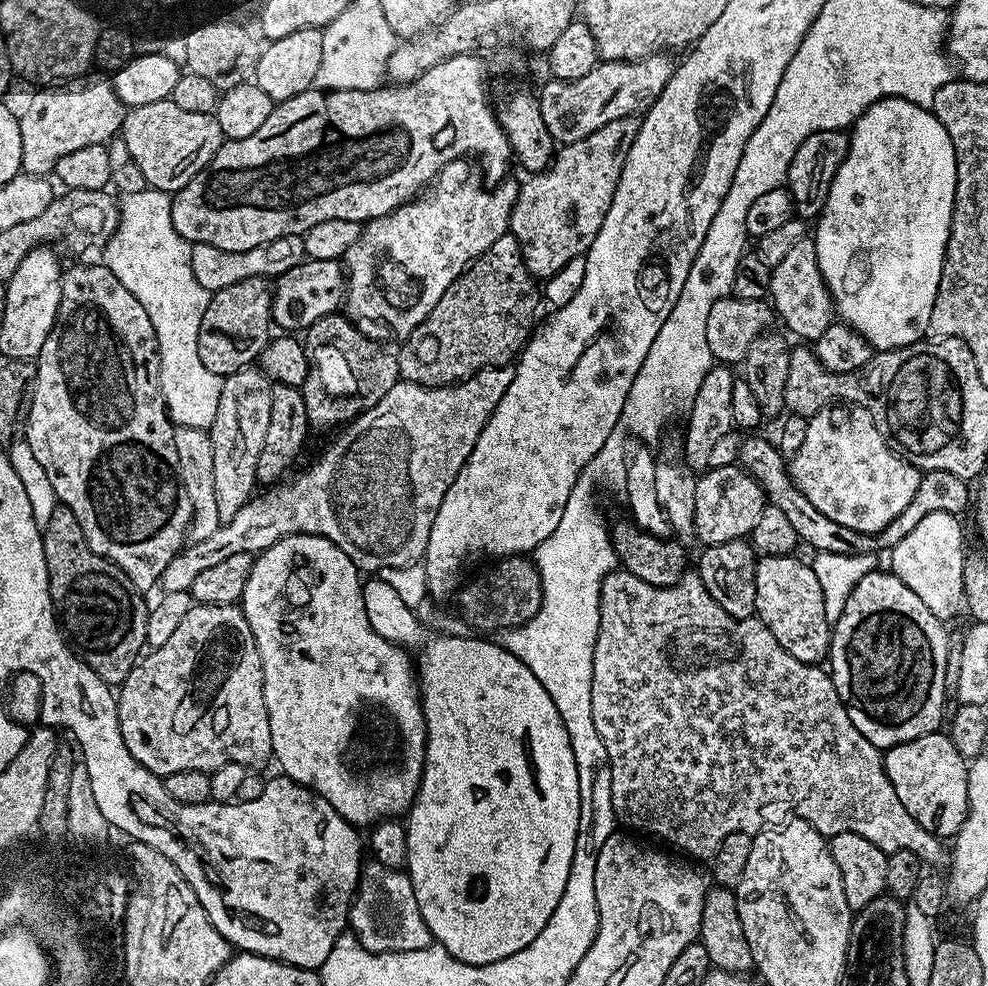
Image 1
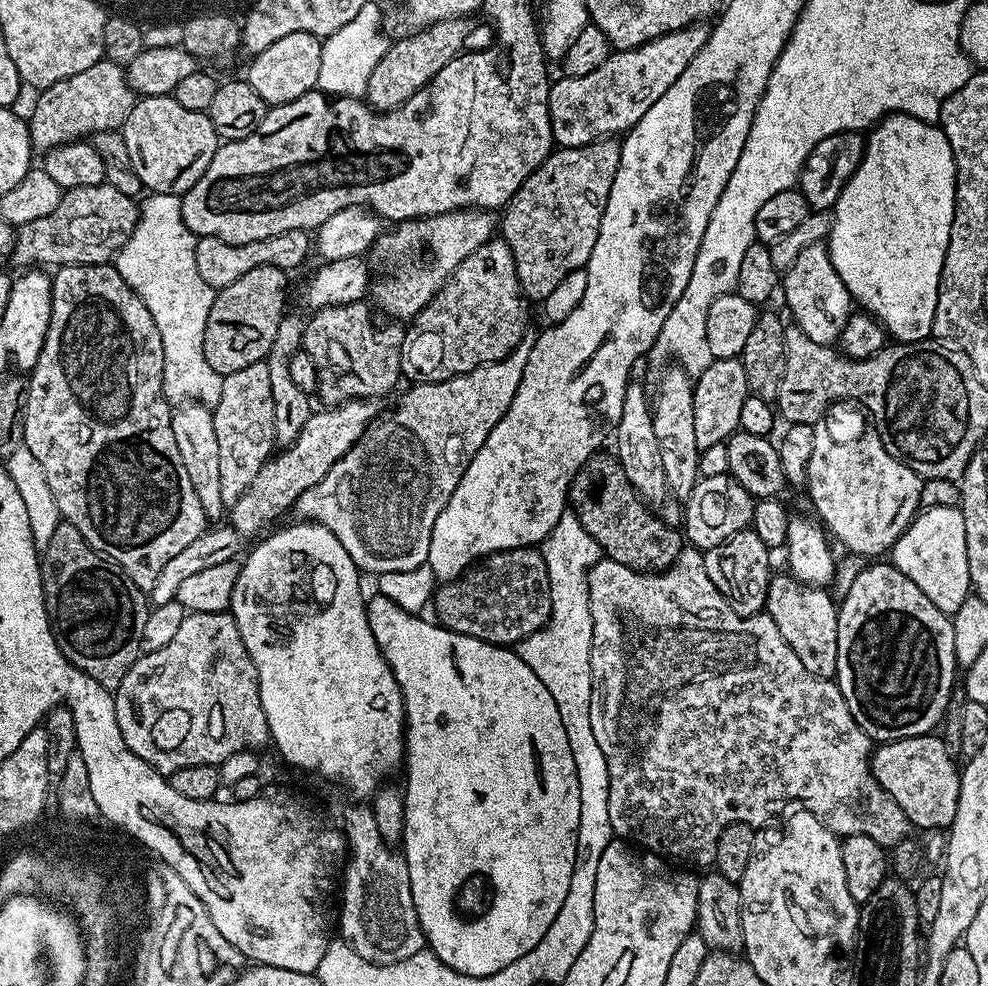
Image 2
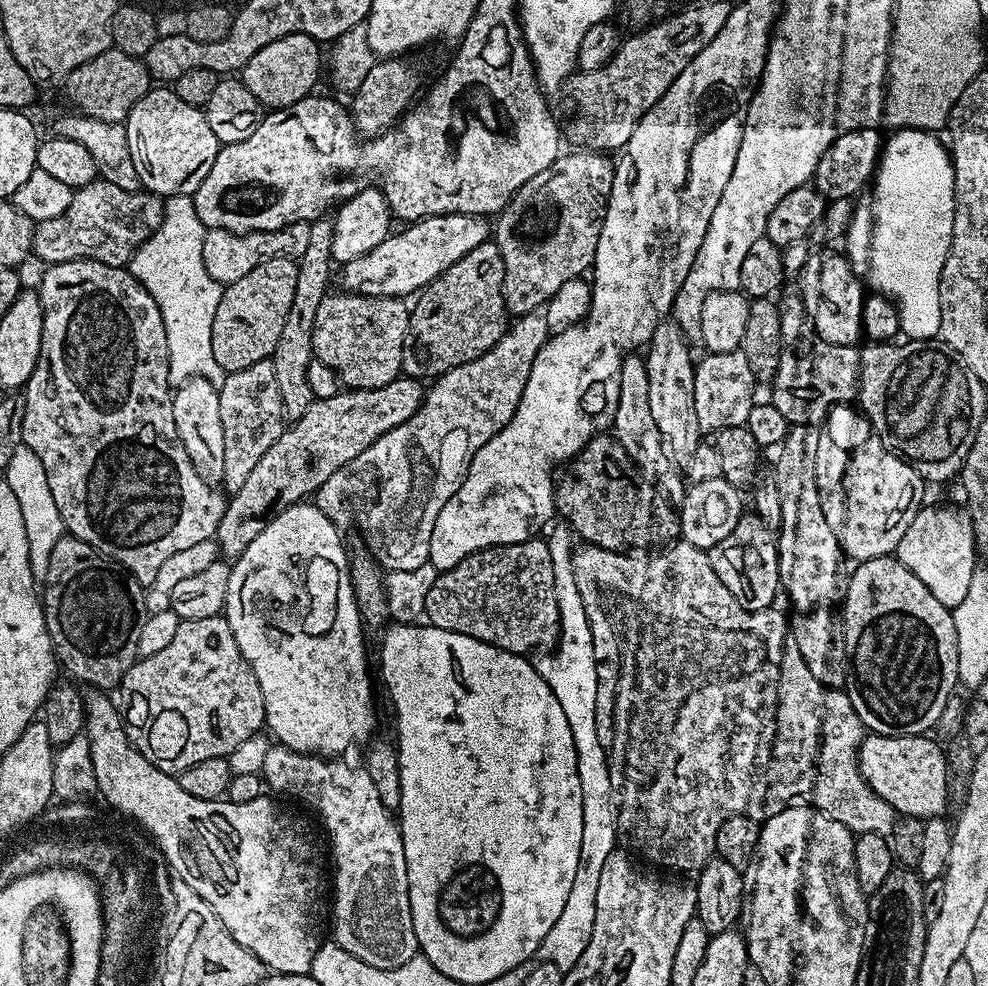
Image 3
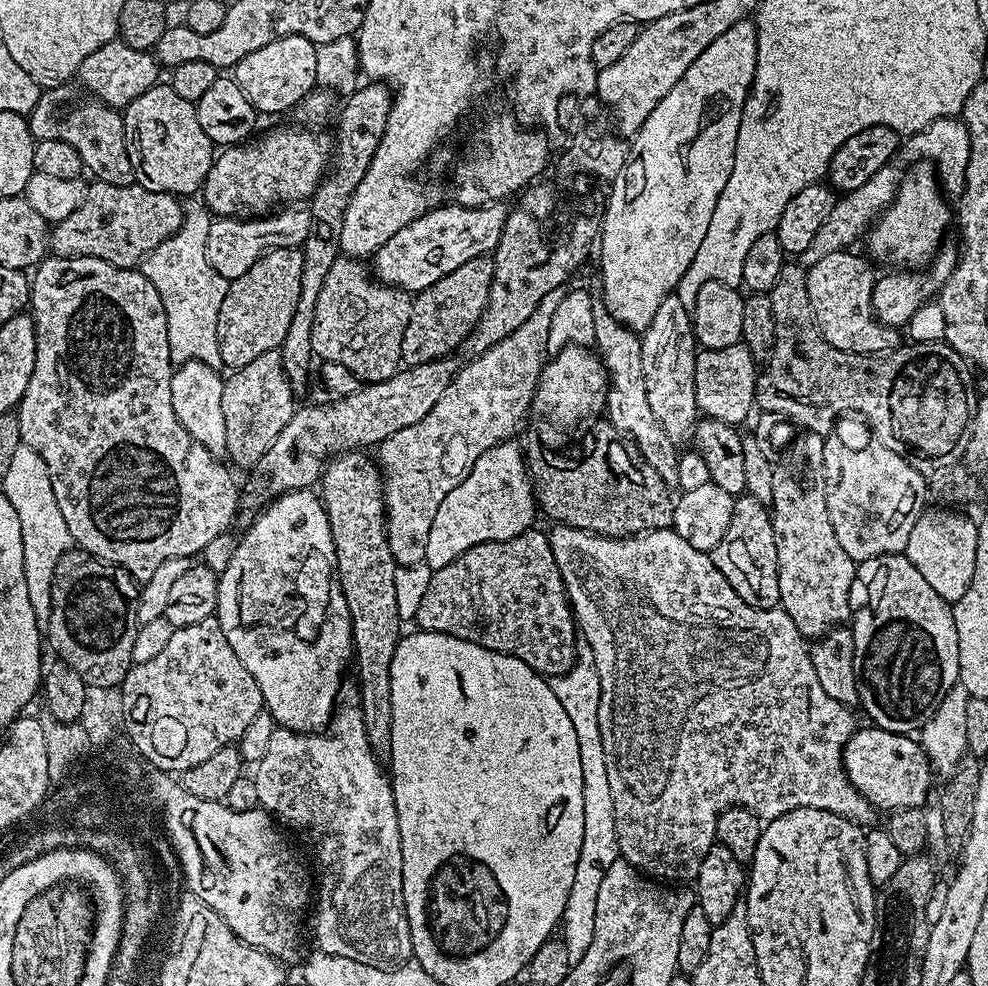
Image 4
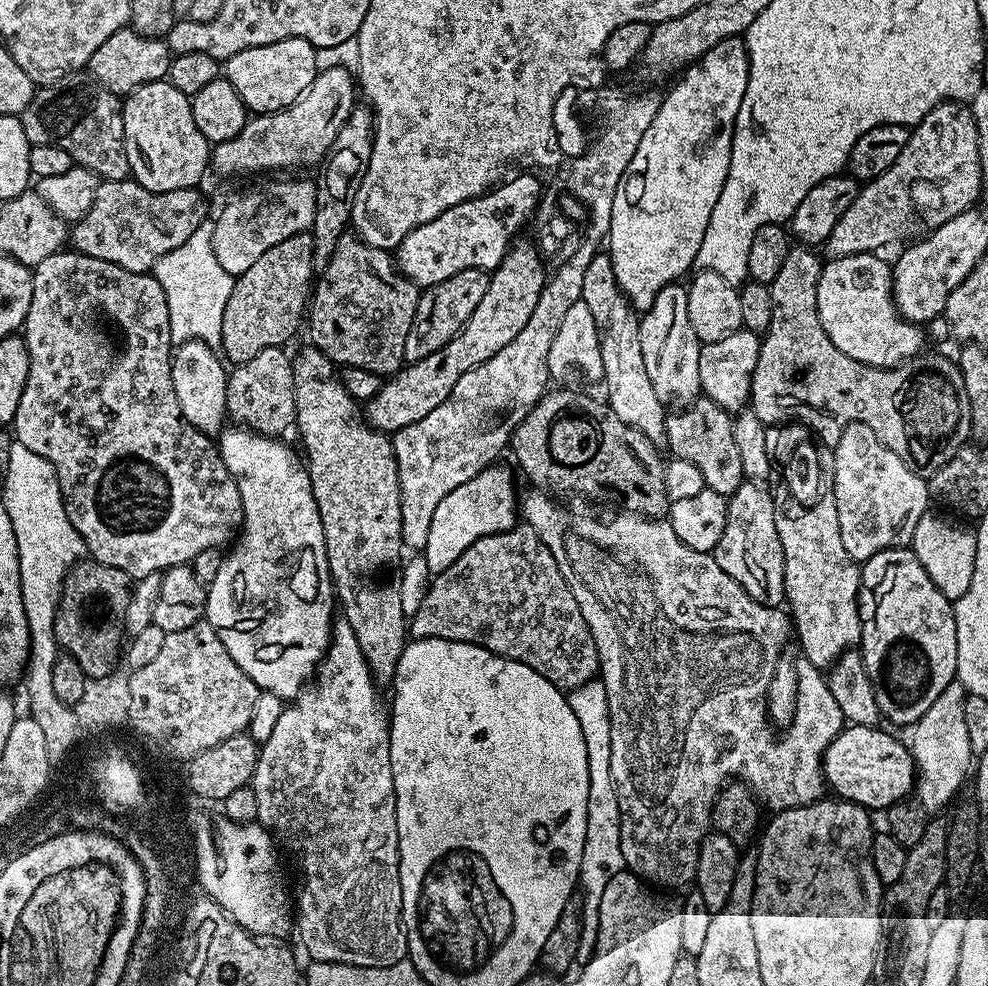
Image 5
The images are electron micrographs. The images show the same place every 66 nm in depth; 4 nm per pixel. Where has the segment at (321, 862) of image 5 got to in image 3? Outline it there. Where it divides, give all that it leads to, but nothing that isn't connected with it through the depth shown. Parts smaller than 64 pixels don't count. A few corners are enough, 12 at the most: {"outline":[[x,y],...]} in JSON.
{"outline":[[269,747],[262,780],[320,815],[331,939],[420,952],[399,823],[359,763]]}

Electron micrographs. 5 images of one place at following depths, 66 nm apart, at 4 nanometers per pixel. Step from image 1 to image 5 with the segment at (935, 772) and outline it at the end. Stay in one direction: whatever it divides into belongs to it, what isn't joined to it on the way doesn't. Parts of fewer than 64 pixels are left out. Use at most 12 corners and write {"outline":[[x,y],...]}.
{"outline":[[845,727],[822,757],[841,800],[886,810],[913,791],[909,745]]}

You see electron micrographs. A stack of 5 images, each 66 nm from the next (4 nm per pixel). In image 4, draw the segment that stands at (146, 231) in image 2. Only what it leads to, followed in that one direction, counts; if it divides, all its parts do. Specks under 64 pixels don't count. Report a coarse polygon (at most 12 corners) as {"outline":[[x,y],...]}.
{"outline":[[213,217],[142,261],[166,314],[173,365],[211,361],[230,281],[206,258]]}

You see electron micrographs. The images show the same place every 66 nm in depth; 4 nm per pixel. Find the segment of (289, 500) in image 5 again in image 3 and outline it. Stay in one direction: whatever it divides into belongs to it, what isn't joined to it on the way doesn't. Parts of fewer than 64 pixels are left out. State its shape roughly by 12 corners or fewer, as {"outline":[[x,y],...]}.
{"outline":[[312,502],[235,557],[222,613],[267,731],[376,724],[350,556]]}

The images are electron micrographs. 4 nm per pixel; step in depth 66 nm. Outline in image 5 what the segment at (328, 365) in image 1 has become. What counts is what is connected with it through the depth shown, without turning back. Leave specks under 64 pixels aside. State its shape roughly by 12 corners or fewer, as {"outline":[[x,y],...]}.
{"outline":[[345,235],[310,296],[311,343],[395,374],[421,289]]}

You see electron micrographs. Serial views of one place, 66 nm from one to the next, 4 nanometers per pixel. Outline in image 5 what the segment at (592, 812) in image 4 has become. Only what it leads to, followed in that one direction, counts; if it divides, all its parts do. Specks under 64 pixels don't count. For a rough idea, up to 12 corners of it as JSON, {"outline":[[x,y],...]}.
{"outline":[[603,683],[567,693],[590,790],[580,956],[596,947],[602,890],[625,871]]}

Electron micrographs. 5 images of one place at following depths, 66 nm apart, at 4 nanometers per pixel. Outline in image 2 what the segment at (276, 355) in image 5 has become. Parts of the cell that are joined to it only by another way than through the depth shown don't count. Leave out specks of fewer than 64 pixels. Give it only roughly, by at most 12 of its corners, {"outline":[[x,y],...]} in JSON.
{"outline":[[267,363],[224,377],[212,408],[221,496],[274,452]]}

